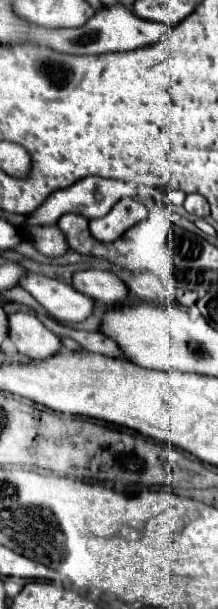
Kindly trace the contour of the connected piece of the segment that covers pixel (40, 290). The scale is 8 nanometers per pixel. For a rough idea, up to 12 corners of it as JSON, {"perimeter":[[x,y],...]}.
{"perimeter":[[37,273],[21,287],[59,323],[85,321],[93,299]]}

